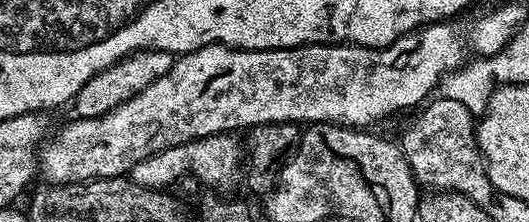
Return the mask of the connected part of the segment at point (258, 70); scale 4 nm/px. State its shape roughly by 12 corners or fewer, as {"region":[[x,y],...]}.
{"region":[[449,25],[390,46],[175,57],[47,137],[47,183],[270,122],[373,122],[459,65]]}

